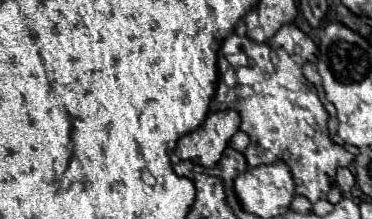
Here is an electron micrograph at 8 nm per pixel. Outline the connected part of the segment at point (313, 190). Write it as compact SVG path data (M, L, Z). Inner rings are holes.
M285 24L281 26L281 30L277 30L277 34L267 42L267 44L257 44L253 40L249 40L247 36L237 36L235 32L223 42L221 50L219 50L219 58L217 58L217 88L215 88L215 96L211 100L211 110L219 110L219 108L233 108L239 112L241 116L241 130L249 134L251 144L247 146L247 150L243 152L247 158L247 164L253 166L261 166L261 164L271 164L275 160L283 160L295 178L295 194L297 196L305 196L311 202L317 202L321 198L327 198L327 192L333 186L335 180L335 170L339 166L349 166L355 156L349 154L343 146L337 146L331 142L329 132L327 132L327 110L323 108L315 86L303 76L301 68L305 62L317 60L319 50L315 46L315 42L303 34L295 24ZM243 52L249 60L255 62L255 66L233 66L229 62L229 58L233 54ZM271 52L277 52L277 62L271 60Z

